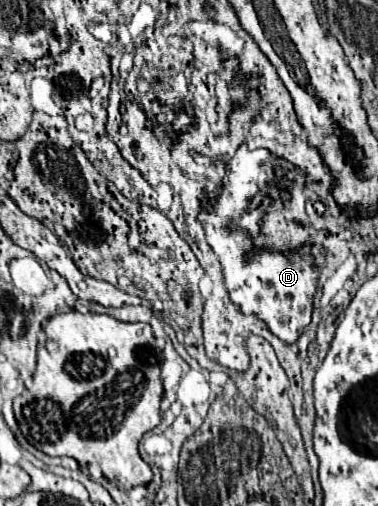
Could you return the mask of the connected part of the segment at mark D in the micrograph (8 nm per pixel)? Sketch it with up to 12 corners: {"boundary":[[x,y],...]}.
{"boundary":[[242,143],[198,223],[230,301],[292,345],[310,325],[312,253],[254,245],[292,163]]}

